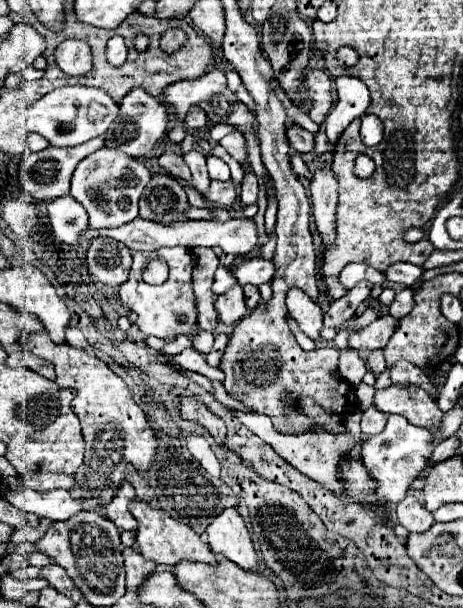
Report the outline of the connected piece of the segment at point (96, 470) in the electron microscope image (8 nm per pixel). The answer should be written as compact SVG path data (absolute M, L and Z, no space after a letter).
M37 332L29 336L23 346L35 356L53 364L57 372L57 384L61 384L61 388L77 390L71 408L81 420L87 450L85 462L73 476L75 486L69 490L71 498L99 498L105 504L107 500L111 502L111 496L117 492L117 486L123 482L125 476L125 472L117 470L119 464L127 462L137 472L145 472L155 464L157 438L155 432L149 428L145 412L135 404L125 382L117 374L113 374L105 362L91 356L89 352L77 350L69 344L51 344L47 332Z

